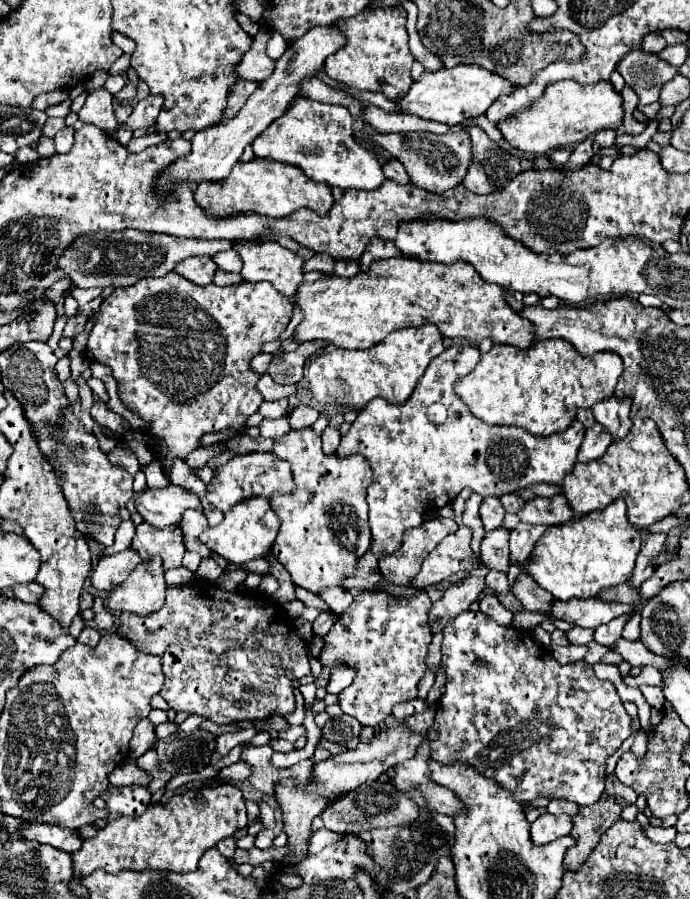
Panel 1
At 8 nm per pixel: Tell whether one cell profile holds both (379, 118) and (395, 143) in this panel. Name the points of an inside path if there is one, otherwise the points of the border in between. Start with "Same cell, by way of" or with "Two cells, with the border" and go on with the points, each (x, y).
Two cells, with the border (377, 131), (384, 131), (387, 133), (426, 131), (439, 135), (444, 135), (448, 133)

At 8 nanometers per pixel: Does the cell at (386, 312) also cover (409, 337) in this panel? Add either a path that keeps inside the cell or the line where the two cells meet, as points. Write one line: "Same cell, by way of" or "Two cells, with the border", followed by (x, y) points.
Two cells, with the border (330, 347), (352, 350), (368, 349), (378, 344), (378, 342), (385, 340), (396, 330), (425, 325), (437, 326), (438, 330), (445, 337)

